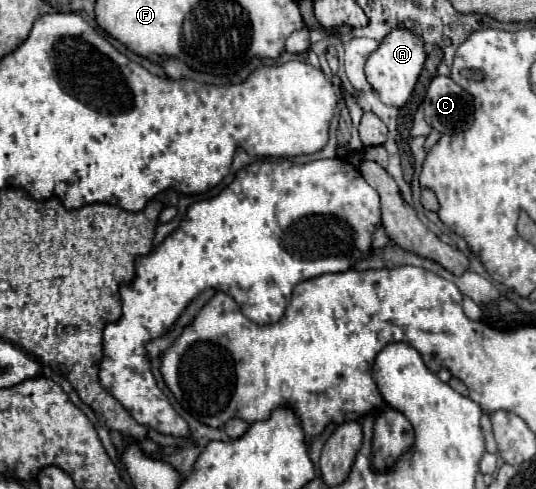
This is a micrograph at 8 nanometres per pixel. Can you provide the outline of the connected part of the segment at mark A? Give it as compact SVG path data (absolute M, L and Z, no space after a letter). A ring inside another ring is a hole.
M395 26L381 40L381 44L377 46L377 50L373 50L367 56L365 76L367 76L369 84L373 86L373 90L381 96L381 100L387 106L401 108L411 98L411 92L413 92L415 84L417 84L417 78L419 78L419 74L423 70L425 60L427 60L427 52L425 52L423 38L417 32L409 30L407 26Z

